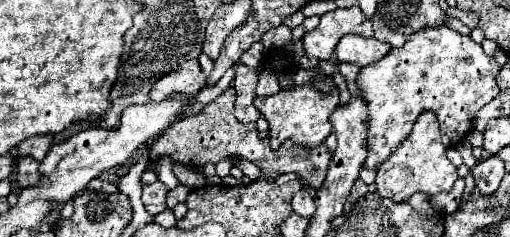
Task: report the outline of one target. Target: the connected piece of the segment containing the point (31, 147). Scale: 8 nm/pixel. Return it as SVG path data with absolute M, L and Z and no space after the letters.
M48 134L48 136L32 136L30 140L22 140L22 144L18 144L18 154L26 154L26 156L32 156L42 162L46 152L52 146L52 138L54 136Z

